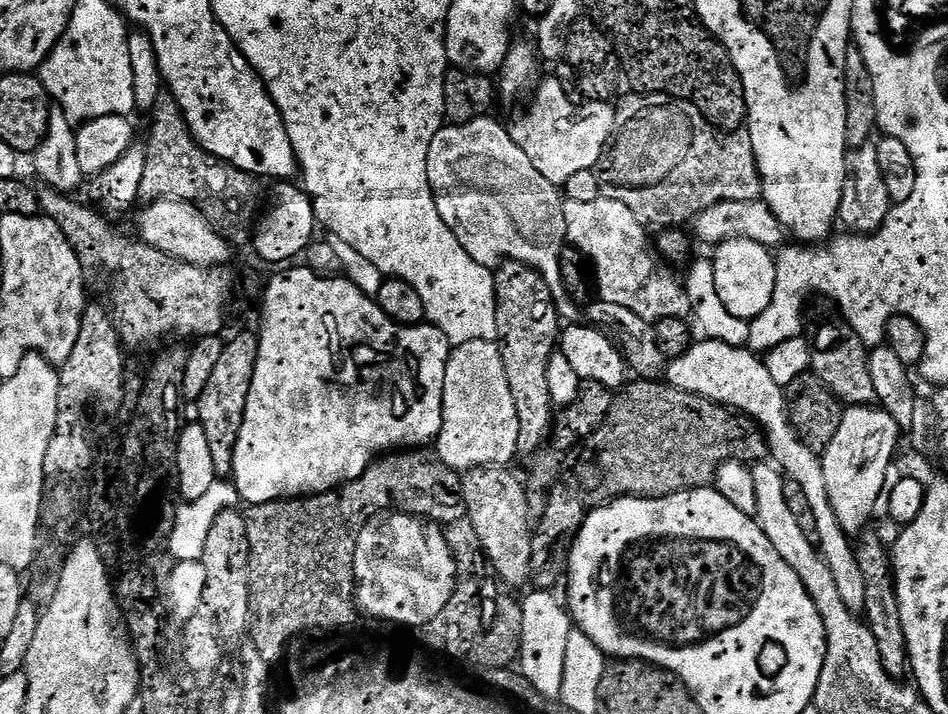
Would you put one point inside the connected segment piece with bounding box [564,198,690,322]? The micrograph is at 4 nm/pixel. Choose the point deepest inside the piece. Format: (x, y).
(627, 273)

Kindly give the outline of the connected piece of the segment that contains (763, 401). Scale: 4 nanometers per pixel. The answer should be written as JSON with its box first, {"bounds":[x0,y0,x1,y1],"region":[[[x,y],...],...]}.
{"bounds":[666,338,866,613],"region":[[[707,338],[693,343],[692,349],[671,361],[666,368],[666,380],[679,392],[689,392],[715,404],[723,404],[743,415],[755,420],[764,429],[764,437],[768,440],[768,451],[775,467],[787,479],[798,482],[802,490],[806,490],[808,510],[814,518],[815,539],[821,558],[830,566],[830,574],[834,574],[834,583],[838,585],[838,595],[850,611],[863,613],[866,606],[866,582],[862,578],[862,570],[858,566],[856,548],[850,541],[850,534],[842,530],[842,522],[838,522],[838,514],[834,514],[834,506],[830,506],[830,494],[826,491],[826,474],[823,459],[810,450],[798,438],[794,426],[788,419],[788,401],[785,389],[774,378],[770,378],[767,363],[757,353],[746,346],[730,346],[726,342]]]}

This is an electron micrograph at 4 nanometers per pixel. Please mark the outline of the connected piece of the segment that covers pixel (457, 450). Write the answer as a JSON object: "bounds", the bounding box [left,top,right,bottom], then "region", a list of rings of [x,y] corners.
{"bounds":[434,340,518,474],"region":[[[475,340],[474,342],[462,342],[455,345],[449,351],[448,365],[446,366],[446,386],[444,387],[444,409],[442,410],[442,430],[434,441],[434,451],[440,457],[442,463],[450,466],[457,474],[471,472],[474,468],[495,468],[497,466],[511,465],[512,459],[517,459],[518,453],[518,410],[514,410],[514,394],[510,394],[510,382],[506,378],[506,366],[502,362],[500,345],[496,340]]]}

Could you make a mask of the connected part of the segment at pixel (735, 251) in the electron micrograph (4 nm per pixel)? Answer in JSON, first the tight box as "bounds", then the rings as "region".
{"bounds":[711,240,776,321],"region":[[[728,240],[715,249],[716,256],[711,257],[714,266],[714,286],[718,286],[718,298],[734,314],[734,318],[751,321],[774,298],[774,270],[776,262],[773,253],[758,242],[749,240]]]}

